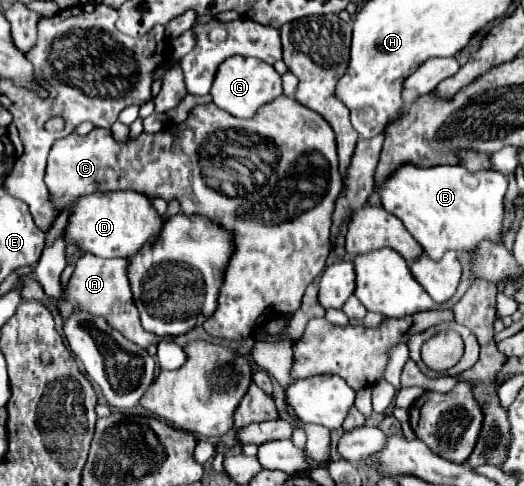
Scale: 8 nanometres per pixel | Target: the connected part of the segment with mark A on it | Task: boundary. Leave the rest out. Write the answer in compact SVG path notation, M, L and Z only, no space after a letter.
M84 253L76 261L76 267L74 267L62 299L50 299L44 293L42 285L29 276L22 279L20 293L24 300L42 301L42 303L56 305L62 319L68 319L76 309L86 311L86 313L96 315L96 317L102 317L102 319L106 319L106 323L110 327L120 331L126 339L130 339L132 343L136 343L142 349L148 349L150 345L156 345L160 341L160 337L154 335L154 333L144 331L142 325L140 325L140 315L138 315L136 305L134 305L132 291L130 291L130 281L128 281L128 273L126 273L128 265L130 265L128 259L102 259L102 257Z

